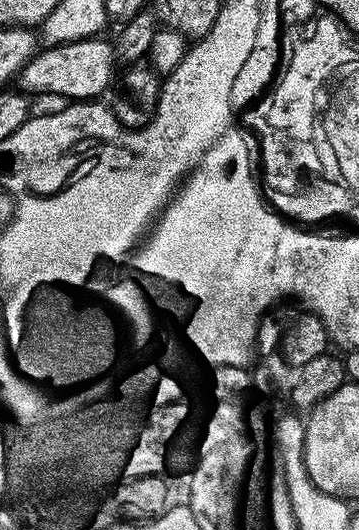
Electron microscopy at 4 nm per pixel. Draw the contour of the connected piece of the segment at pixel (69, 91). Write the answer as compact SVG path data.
M105 36L69 41L63 45L46 45L39 48L28 64L18 72L16 85L27 95L51 93L54 97L66 97L71 102L101 98L111 88L116 77L114 47Z

